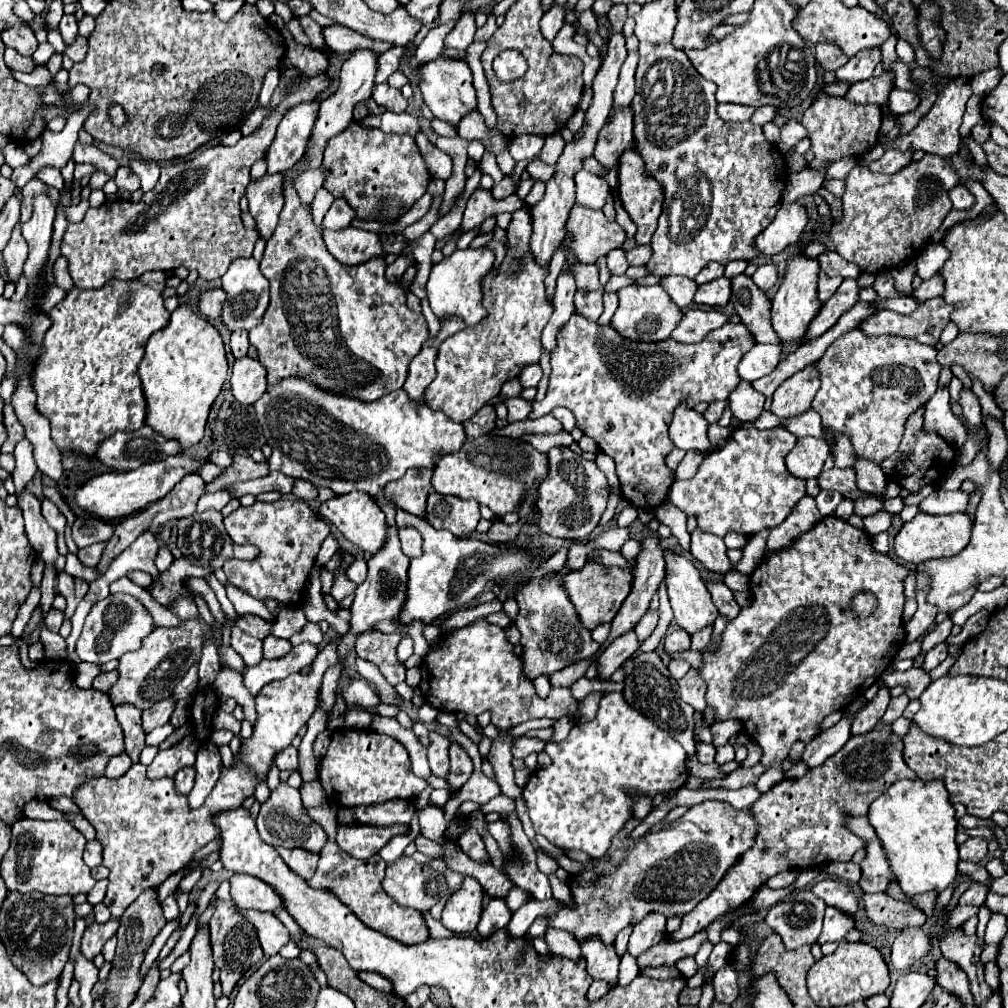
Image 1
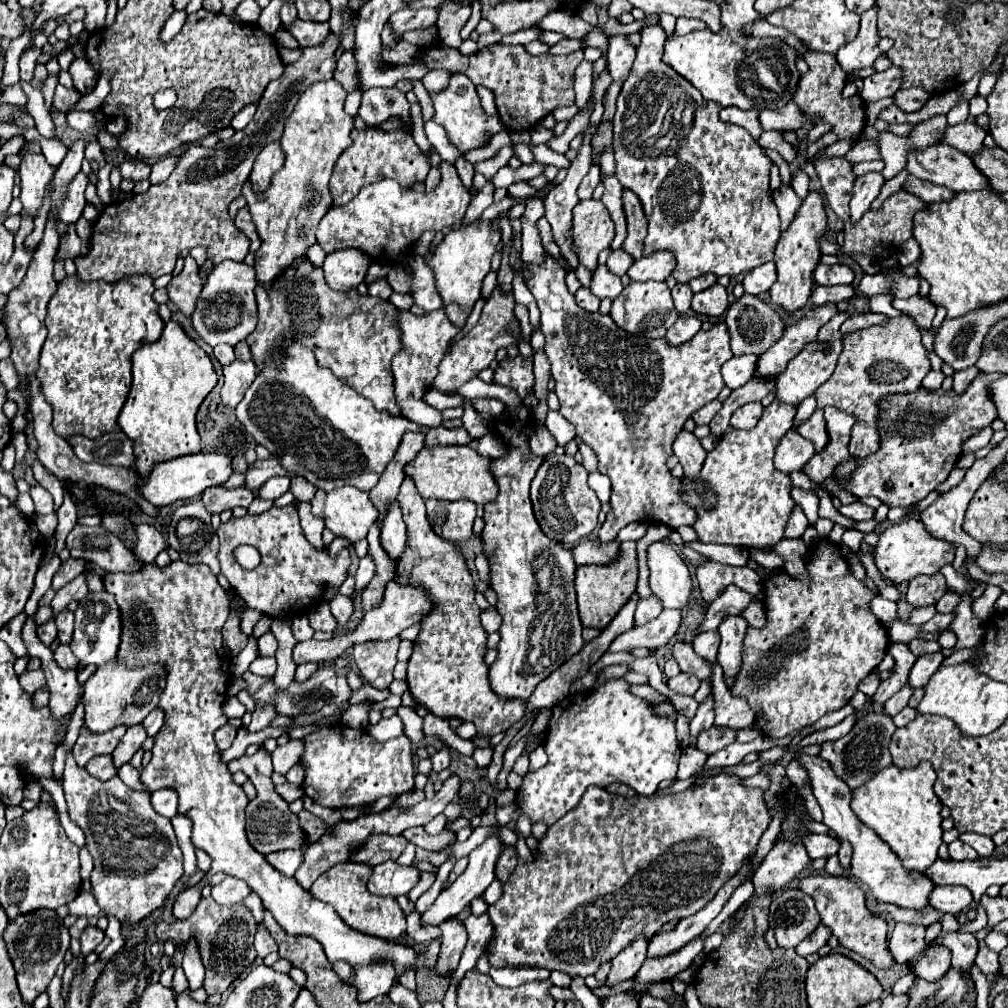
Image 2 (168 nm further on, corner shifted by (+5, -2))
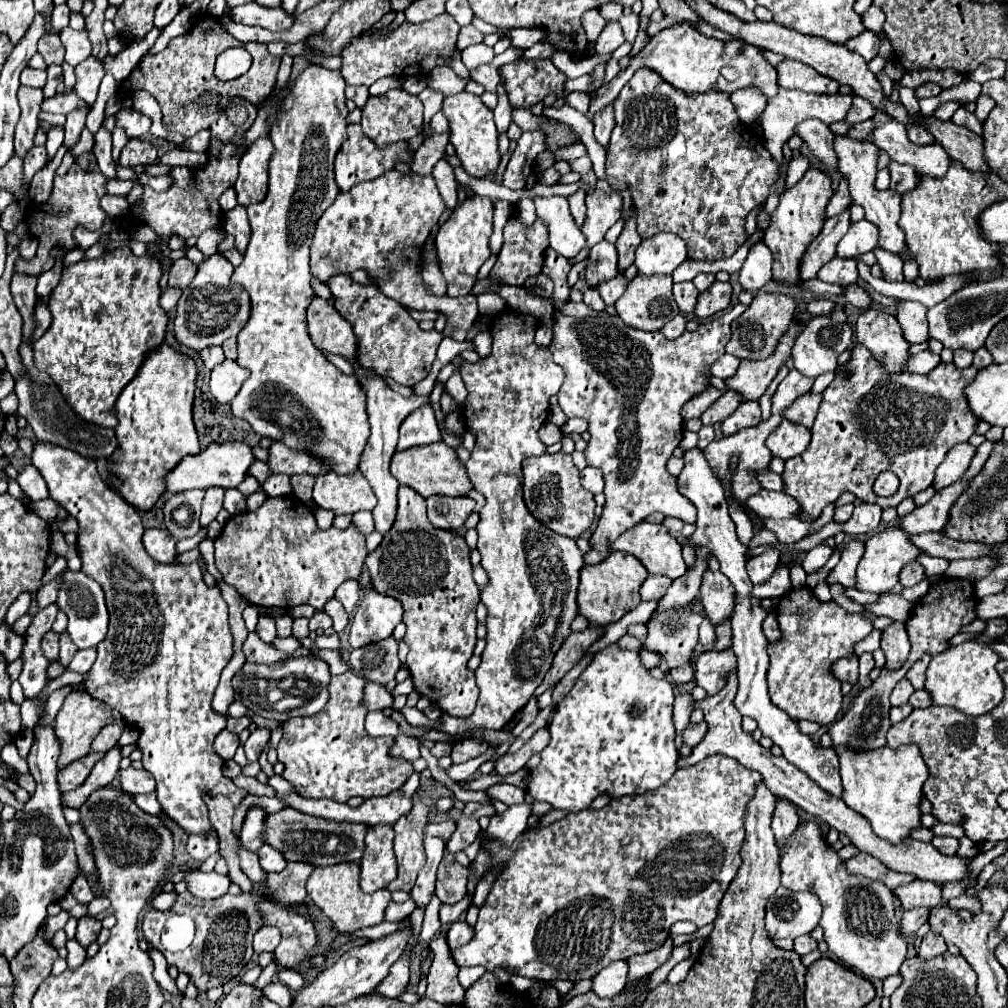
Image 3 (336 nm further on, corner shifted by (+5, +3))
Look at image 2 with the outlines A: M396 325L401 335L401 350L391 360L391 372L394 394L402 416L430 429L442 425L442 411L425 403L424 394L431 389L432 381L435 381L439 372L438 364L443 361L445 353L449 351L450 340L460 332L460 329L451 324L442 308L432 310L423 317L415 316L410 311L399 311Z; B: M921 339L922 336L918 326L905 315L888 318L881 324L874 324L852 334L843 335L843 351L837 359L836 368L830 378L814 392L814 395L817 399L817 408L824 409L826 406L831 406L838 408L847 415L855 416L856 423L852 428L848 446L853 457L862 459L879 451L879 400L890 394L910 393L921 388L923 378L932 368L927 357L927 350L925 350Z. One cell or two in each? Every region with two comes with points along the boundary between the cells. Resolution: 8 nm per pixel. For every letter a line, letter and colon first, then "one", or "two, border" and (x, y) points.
A: one
B: one

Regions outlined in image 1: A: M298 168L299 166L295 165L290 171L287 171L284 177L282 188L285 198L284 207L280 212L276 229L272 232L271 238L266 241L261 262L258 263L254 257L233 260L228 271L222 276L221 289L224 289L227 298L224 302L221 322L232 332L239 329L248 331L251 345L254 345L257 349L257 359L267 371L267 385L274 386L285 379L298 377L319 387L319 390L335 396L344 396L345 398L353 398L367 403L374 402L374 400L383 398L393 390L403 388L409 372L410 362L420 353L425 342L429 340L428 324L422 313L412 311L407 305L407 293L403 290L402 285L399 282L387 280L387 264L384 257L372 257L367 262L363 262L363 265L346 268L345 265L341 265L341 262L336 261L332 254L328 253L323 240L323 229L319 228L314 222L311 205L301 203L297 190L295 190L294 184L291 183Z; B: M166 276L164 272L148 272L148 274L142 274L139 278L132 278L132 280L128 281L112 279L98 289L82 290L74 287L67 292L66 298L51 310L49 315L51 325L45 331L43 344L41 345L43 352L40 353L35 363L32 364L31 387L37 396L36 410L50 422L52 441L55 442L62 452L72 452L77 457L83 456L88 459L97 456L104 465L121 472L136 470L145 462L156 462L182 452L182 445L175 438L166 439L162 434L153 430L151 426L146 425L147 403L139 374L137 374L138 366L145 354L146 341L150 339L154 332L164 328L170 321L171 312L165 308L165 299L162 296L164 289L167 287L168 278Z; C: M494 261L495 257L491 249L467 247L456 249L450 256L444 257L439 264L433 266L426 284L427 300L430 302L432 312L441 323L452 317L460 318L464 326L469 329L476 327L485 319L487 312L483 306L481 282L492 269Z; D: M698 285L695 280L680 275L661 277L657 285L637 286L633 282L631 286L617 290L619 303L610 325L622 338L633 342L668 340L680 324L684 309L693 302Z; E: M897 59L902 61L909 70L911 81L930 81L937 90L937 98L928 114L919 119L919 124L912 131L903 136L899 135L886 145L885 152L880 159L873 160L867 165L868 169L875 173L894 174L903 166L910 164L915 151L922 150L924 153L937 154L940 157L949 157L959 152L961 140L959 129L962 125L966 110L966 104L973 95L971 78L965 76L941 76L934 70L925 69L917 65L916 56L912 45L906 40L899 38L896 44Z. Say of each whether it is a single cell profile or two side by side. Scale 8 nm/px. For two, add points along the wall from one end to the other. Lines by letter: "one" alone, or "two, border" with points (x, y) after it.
A: two, border (259, 263), (258, 266), (261, 273), (268, 280), (269, 302), (260, 321), (248, 331)
B: two, border (145, 425), (133, 430), (115, 431), (98, 446), (96, 450), (97, 455)
C: one
D: two, border (657, 284), (669, 297), (683, 310)
E: two, border (886, 147), (890, 146), (901, 150), (911, 148), (914, 151)

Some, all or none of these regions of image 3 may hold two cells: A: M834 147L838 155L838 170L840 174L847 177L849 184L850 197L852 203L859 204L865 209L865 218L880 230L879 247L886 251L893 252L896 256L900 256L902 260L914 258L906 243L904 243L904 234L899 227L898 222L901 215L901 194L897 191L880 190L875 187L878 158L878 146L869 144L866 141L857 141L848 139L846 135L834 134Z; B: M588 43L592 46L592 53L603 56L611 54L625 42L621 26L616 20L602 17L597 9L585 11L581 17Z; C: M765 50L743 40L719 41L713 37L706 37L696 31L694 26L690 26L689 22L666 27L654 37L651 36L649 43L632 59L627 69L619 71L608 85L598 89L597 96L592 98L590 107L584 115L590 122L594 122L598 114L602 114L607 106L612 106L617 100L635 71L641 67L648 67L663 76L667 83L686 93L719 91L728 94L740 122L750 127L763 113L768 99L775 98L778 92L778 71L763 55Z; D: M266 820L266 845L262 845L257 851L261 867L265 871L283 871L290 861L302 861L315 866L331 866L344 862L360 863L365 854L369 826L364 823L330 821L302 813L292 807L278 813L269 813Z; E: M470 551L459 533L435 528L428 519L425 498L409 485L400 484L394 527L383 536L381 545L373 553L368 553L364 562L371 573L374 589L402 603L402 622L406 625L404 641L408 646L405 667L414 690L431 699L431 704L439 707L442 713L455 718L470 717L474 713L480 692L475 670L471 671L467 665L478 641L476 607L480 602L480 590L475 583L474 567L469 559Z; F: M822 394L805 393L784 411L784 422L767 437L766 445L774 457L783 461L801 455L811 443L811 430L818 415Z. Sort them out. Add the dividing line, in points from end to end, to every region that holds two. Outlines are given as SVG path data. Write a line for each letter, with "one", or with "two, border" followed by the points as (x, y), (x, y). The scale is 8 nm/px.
A: one
B: two, border (608, 21), (600, 34), (592, 46)
C: two, border (730, 96), (737, 89), (751, 87), (757, 89), (768, 98)
D: two, border (266, 844), (268, 843), (280, 850), (288, 861)
E: one
F: two, border (785, 419), (787, 418), (802, 424), (809, 429)

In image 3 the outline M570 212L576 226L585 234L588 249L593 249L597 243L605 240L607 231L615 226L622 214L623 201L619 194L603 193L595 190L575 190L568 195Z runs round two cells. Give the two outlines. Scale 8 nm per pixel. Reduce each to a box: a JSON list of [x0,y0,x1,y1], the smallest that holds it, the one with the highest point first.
[[581,189,623,249],[566,190,587,228]]

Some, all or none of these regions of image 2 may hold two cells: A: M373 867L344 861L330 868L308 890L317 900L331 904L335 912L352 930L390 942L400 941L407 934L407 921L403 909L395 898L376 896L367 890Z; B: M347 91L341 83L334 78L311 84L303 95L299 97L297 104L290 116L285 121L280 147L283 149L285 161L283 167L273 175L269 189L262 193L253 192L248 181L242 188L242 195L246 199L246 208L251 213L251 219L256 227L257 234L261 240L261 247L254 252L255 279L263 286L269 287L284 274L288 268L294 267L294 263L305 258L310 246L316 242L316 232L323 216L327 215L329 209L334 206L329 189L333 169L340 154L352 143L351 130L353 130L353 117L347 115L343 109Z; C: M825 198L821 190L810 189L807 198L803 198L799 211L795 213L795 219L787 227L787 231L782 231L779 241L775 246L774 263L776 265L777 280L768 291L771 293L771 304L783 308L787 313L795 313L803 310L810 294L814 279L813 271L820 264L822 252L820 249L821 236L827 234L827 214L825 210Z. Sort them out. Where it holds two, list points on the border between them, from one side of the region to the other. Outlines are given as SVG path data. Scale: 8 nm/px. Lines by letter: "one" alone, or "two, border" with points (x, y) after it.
A: one
B: one
C: one

